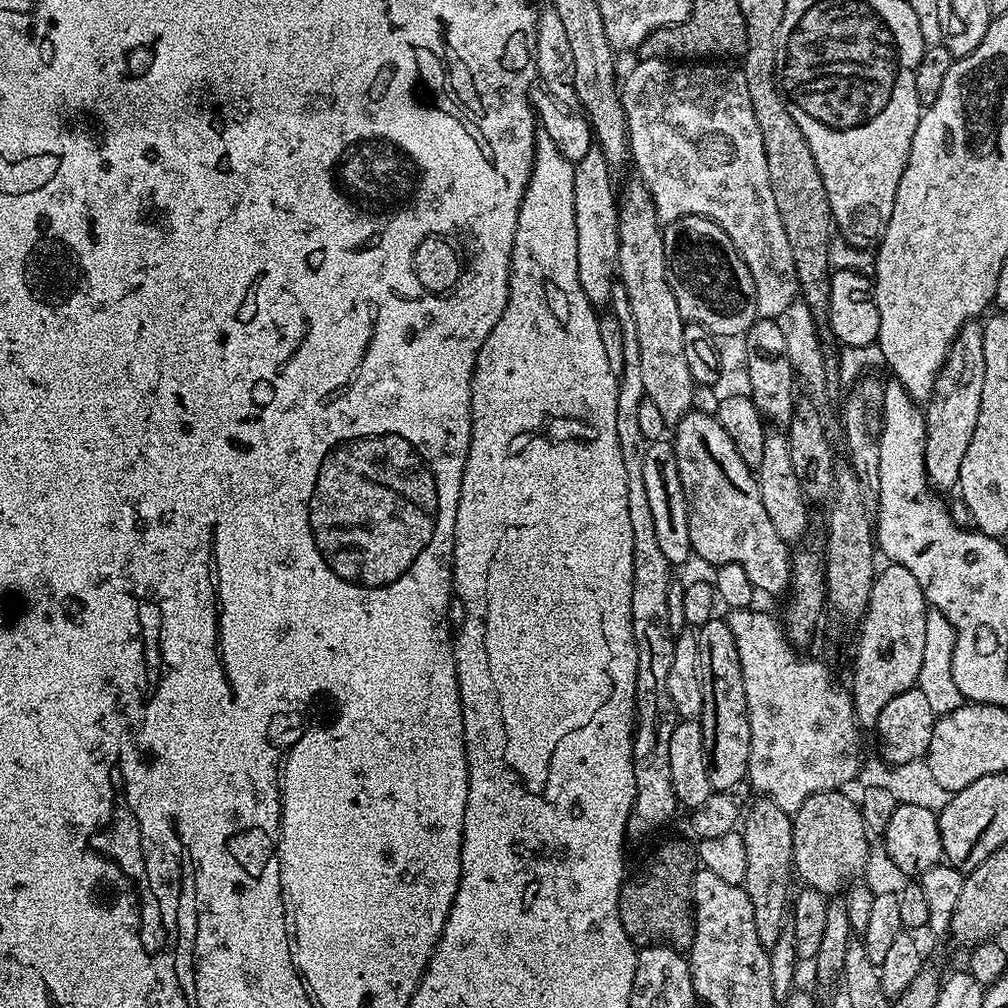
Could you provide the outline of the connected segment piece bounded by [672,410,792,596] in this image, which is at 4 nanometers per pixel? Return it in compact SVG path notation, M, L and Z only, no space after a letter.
M698 411L687 412L686 415L677 424L674 425L674 439L672 440L672 449L676 455L678 462L678 478L682 478L682 490L686 494L686 502L688 503L688 517L690 518L690 546L693 553L697 557L701 556L706 563L711 566L719 566L722 564L737 564L742 566L742 570L746 570L746 574L750 578L750 582L761 593L769 592L770 595L776 596L779 592L787 593L792 583L792 556L788 548L789 541L778 538L778 530L774 530L774 526L770 522L766 510L762 507L762 494L758 494L758 486L756 485L756 477L753 469L746 466L746 462L742 462L742 454L738 454L738 450L734 450L734 442L730 442L730 434L726 434L726 430L722 430L722 426L717 422L715 415L708 415Z

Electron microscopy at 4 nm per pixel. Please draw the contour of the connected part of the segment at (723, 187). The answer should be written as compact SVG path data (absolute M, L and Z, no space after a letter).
M640 60L628 72L628 77L623 77L619 85L620 101L626 114L628 127L628 151L631 163L636 163L640 171L639 179L656 207L656 214L661 221L671 222L683 216L701 216L710 219L730 236L731 242L737 247L738 254L749 267L753 275L754 288L757 290L757 317L766 320L775 320L798 298L800 291L798 274L795 273L794 256L791 254L789 239L783 230L782 218L779 217L777 203L774 202L773 191L770 186L769 171L766 164L766 146L762 146L762 130L758 130L758 118L754 118L754 106L750 106L750 94L746 90L746 78L739 67L731 68L728 62L673 62L670 60Z

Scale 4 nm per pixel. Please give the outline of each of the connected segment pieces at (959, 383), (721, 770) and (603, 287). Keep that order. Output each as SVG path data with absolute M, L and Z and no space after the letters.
M973 322L956 337L952 351L948 353L948 361L937 379L936 391L926 408L928 437L924 443L924 462L928 465L929 477L941 489L957 487L962 458L966 455L975 423L978 422L982 382L985 381L982 334L981 325Z
M724 618L707 620L696 632L696 641L702 674L702 710L698 719L702 746L706 750L706 774L710 774L712 791L730 790L736 784L745 783L750 758L750 718L746 690L742 686L738 646Z
M598 146L574 164L574 226L578 230L578 282L593 306L607 305L618 276L618 194L612 190L612 172L608 159Z

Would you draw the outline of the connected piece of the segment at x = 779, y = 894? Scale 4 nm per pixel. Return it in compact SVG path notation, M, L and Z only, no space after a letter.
M763 798L749 803L742 820L746 842L746 878L743 888L754 906L754 930L765 946L778 942L790 916L790 897L793 895L792 880L792 816L782 806Z

